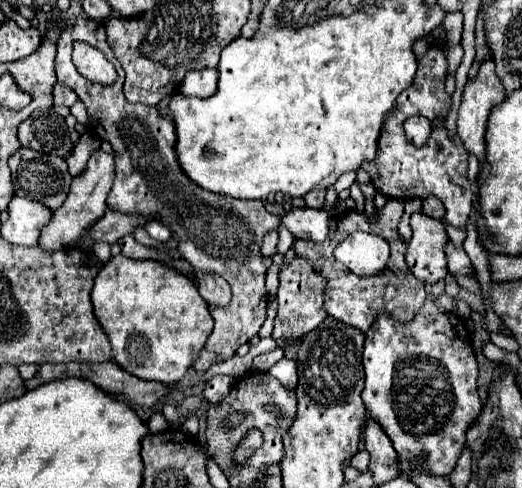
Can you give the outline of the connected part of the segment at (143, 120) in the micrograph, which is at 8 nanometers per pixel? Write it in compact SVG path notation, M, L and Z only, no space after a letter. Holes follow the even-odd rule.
M80 18L74 26L66 28L58 40L58 54L56 54L56 76L58 76L58 84L64 84L68 88L72 88L78 98L84 102L86 112L88 112L88 120L94 128L94 132L112 144L114 148L114 160L116 160L116 178L114 178L114 186L108 194L108 206L116 212L128 212L128 214L142 214L146 218L152 220L160 220L164 222L170 230L172 230L172 238L176 238L178 250L180 254L194 266L194 268L202 268L202 270L212 270L216 274L220 274L232 288L232 300L228 304L228 308L218 308L218 306L210 306L210 316L214 320L214 330L206 342L206 348L200 352L200 358L194 362L194 370L196 372L206 372L212 364L220 362L220 360L228 360L236 354L238 346L246 344L252 336L258 334L260 326L266 320L266 288L264 288L264 278L266 278L266 266L262 264L262 254L260 254L260 244L266 232L270 230L278 230L280 224L280 216L274 216L270 212L266 212L264 202L262 200L234 200L228 196L218 196L212 192L202 190L200 186L196 186L192 180L186 178L186 174L180 170L178 162L176 162L176 152L174 152L174 124L164 118L156 108L150 108L146 104L130 104L124 94L122 94L122 84L124 84L124 70L120 66L120 62L116 60L114 52L110 50L106 36L104 36L104 26L96 20L90 18ZM80 40L86 42L94 48L100 48L106 58L114 64L116 72L118 72L118 80L112 86L100 86L100 84L92 84L90 80L86 80L84 76L80 76L72 64L72 44Z

